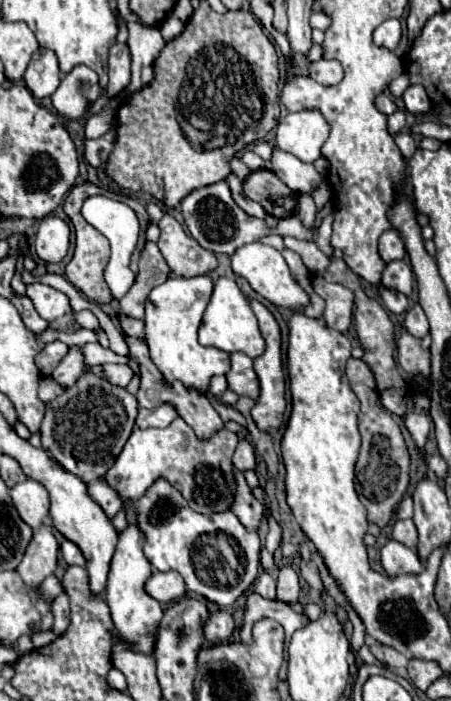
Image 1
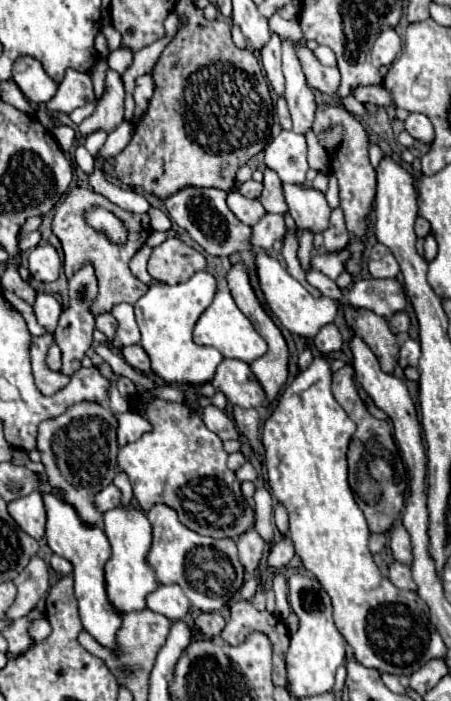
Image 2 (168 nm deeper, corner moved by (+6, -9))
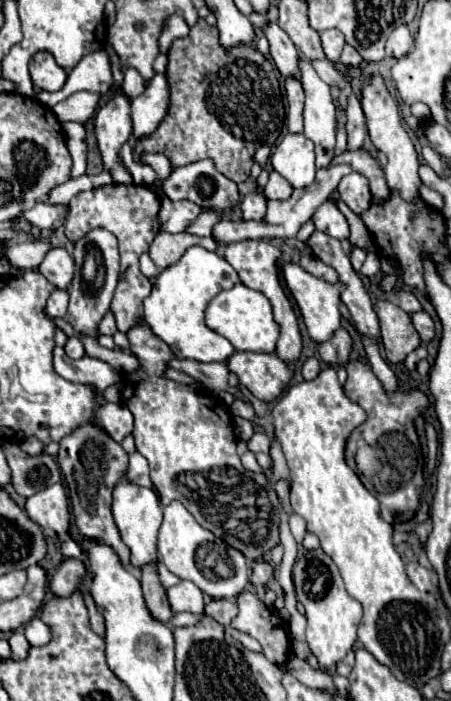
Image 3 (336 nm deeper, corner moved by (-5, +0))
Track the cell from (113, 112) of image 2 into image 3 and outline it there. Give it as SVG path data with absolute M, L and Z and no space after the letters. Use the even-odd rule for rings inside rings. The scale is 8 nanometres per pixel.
M116 96L98 110L96 116L96 138L104 160L104 170L110 172L116 184L132 184L132 174L120 158L120 148L132 136L130 100Z

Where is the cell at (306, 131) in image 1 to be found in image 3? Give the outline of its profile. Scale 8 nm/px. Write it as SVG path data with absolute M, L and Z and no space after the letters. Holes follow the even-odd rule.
M286 134L270 156L270 162L292 188L304 188L314 182L314 146L304 134Z

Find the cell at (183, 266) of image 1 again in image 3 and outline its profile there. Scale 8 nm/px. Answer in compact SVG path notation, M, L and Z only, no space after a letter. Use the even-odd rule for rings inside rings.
M160 232L152 246L150 246L150 258L154 260L154 264L158 268L166 268L176 264L182 254L190 248L190 246L204 246L208 250L216 250L216 242L214 238L200 238L194 234L168 234L168 232Z

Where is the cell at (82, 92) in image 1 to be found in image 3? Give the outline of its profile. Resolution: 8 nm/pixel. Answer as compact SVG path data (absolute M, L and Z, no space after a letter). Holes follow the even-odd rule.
M96 50L88 56L84 56L74 70L68 74L66 84L58 92L38 92L34 98L46 106L56 106L58 102L66 100L78 90L88 90L88 92L98 92L106 94L110 86L114 84L112 80L112 68L110 68L110 56L106 50Z

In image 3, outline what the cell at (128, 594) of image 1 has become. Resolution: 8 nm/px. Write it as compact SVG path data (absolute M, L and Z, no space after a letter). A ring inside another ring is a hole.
M124 474L116 488L114 488L114 500L112 500L112 514L116 520L116 526L120 530L120 536L124 540L124 544L130 548L132 552L132 566L134 568L142 568L148 562L156 562L158 564L158 572L160 572L160 582L164 588L176 586L176 582L180 582L180 578L176 574L172 574L160 560L156 554L156 538L158 538L158 528L162 524L162 508L158 504L158 496L154 490L144 488L144 486L136 486L134 482L128 482L128 476Z

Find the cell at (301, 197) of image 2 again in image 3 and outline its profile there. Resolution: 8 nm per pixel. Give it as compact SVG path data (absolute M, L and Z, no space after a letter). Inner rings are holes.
M326 200L324 204L320 204L320 208L314 212L314 224L316 230L322 230L338 240L348 240L350 238L350 228L348 228L348 220L344 218L344 214L336 208L336 204L332 204L330 200Z

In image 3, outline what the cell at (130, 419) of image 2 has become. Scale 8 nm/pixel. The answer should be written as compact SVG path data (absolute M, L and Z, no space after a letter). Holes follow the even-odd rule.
M120 402L104 404L100 410L96 410L96 414L92 416L92 422L96 422L96 426L100 426L102 430L108 430L108 434L112 434L112 440L116 442L122 442L124 436L128 436L134 428L130 410Z

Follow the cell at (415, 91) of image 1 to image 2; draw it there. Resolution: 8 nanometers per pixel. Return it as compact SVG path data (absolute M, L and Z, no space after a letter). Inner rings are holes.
M409 113L409 117L405 119L405 131L423 141L423 143L431 143L433 141L433 125L431 121L427 119L427 115L421 115L421 113Z

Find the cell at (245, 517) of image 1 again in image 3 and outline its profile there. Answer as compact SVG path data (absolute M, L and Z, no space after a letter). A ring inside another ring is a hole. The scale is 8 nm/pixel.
M252 562L252 576L250 582L252 586L266 586L268 580L272 578L272 568L266 562Z

